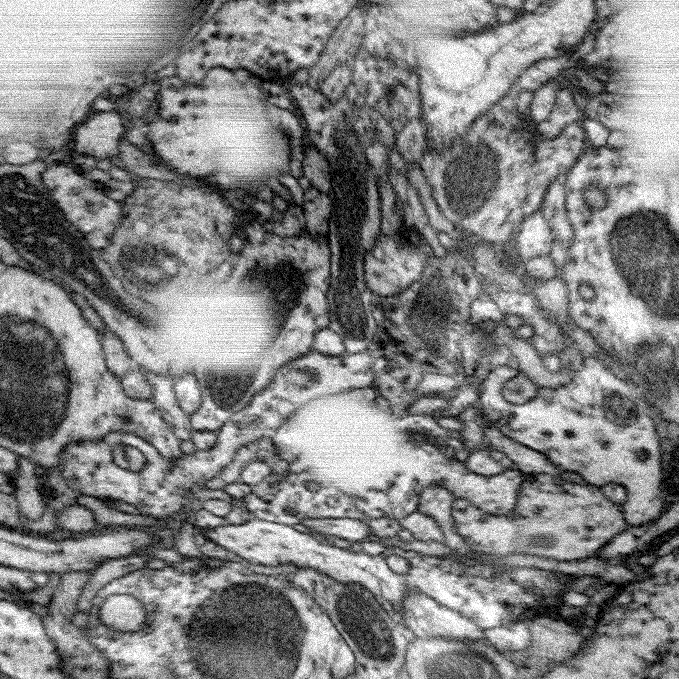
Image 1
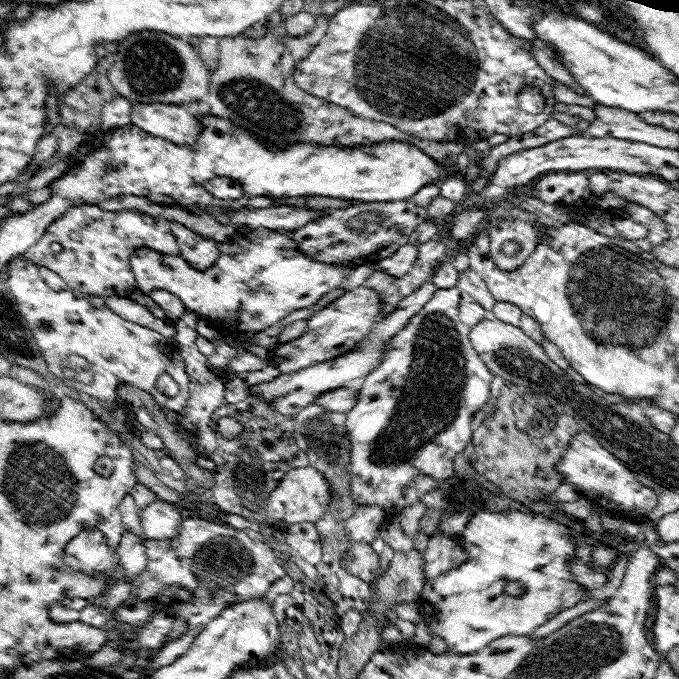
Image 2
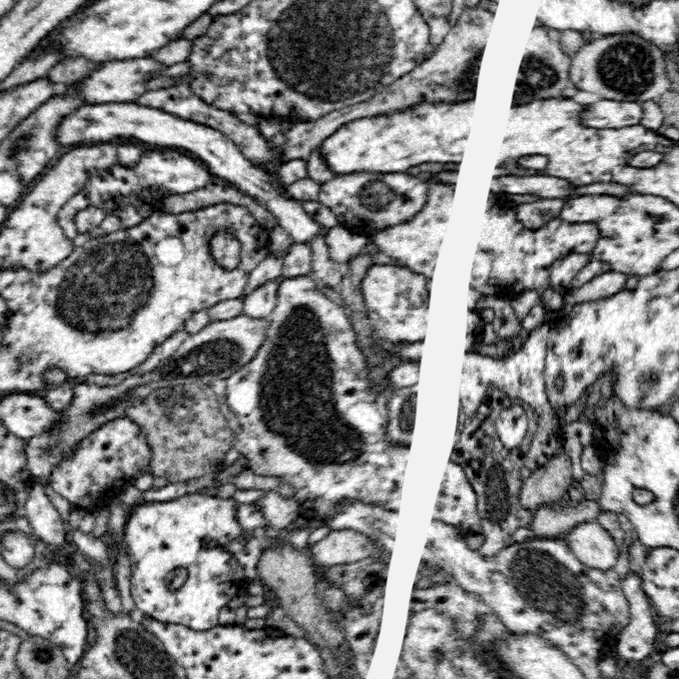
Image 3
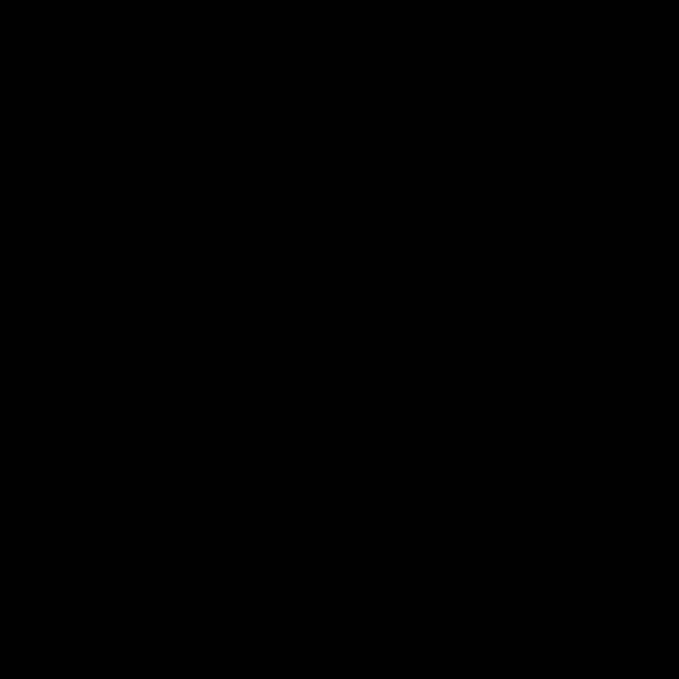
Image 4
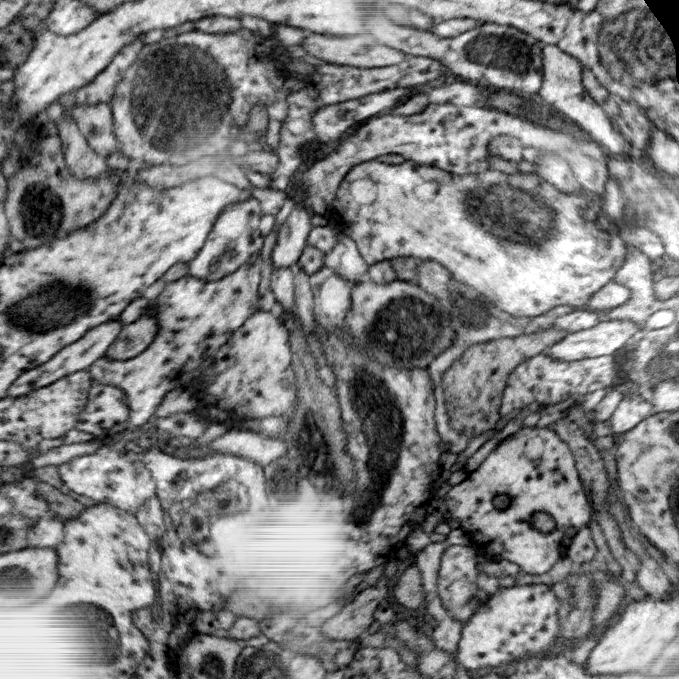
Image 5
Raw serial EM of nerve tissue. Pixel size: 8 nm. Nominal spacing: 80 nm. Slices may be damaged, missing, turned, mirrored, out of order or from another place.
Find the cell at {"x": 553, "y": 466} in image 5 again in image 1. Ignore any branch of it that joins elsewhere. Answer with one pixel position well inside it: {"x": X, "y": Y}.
{"x": 194, "y": 123}

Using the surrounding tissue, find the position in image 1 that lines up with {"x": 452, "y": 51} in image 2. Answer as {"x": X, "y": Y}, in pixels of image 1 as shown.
{"x": 220, "y": 646}

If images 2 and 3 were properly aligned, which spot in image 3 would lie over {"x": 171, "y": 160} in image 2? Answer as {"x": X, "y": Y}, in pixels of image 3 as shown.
{"x": 585, "y": 146}

